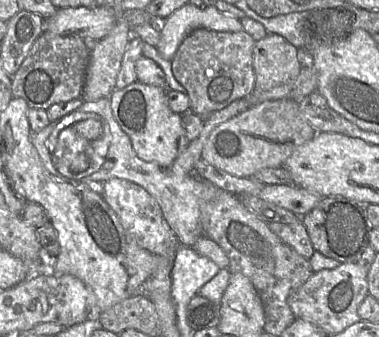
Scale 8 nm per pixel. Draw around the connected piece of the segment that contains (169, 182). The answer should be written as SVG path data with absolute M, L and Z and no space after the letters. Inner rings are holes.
M102 98L97 101L84 101L77 110L57 121L50 122L42 131L31 132L30 141L47 171L60 181L66 183L84 182L90 186L102 185L113 178L130 181L144 188L157 201L165 220L178 237L182 246L192 247L204 235L201 224L200 203L202 185L207 182L207 179L196 174L187 174L185 176L170 175L168 170L162 169L156 163L141 160L135 153L130 138L114 119L109 98ZM90 118L101 122L103 134L100 138L91 141L91 146L99 156L105 158L105 161L97 172L87 176L82 181L73 181L64 177L53 164L55 149L50 153L48 142L52 141L56 148L59 134L62 130Z

